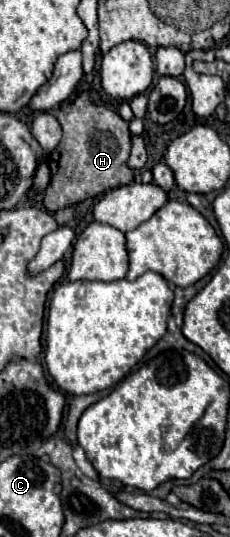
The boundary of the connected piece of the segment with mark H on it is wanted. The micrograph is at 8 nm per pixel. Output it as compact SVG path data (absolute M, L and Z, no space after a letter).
M82 92L76 96L76 100L72 100L66 110L64 106L56 110L56 120L62 126L62 140L60 144L54 148L54 152L50 154L50 172L52 172L52 180L48 184L48 188L44 190L44 206L50 212L62 210L66 206L74 206L86 198L94 198L106 190L118 188L118 186L126 186L134 180L134 170L128 166L128 154L130 154L130 130L128 130L128 122L124 118L120 118L116 112L108 110L106 106L96 106L90 100L90 92Z

